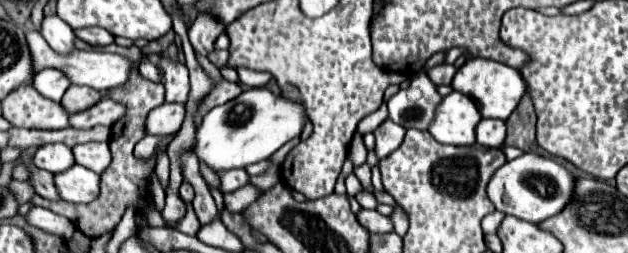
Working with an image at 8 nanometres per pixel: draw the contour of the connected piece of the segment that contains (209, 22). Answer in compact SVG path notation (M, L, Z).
M197 16L193 26L189 28L189 40L195 48L195 52L199 52L201 56L207 56L213 50L213 42L217 40L217 36L225 30L223 24L219 24L219 20L215 20L215 16Z

